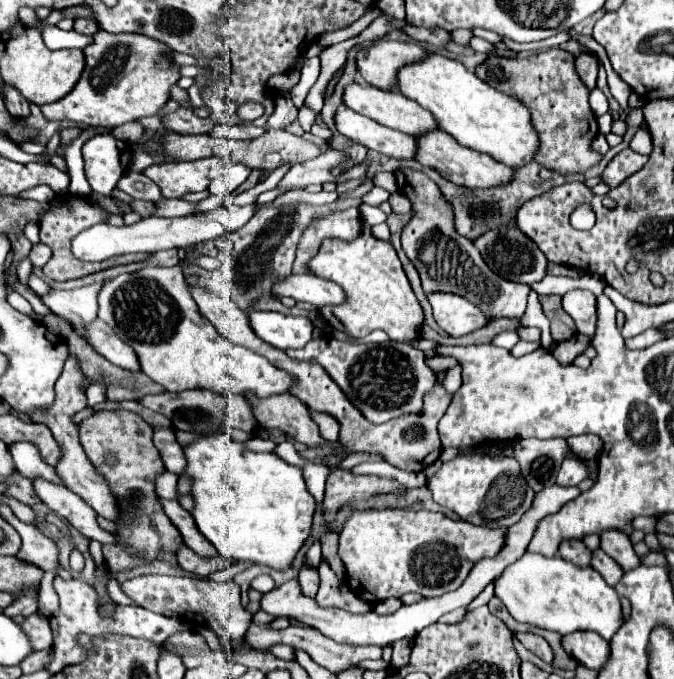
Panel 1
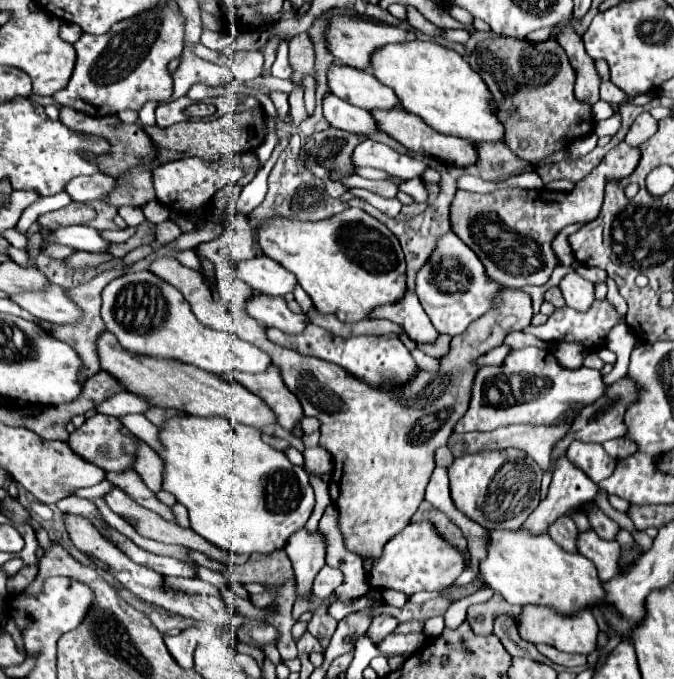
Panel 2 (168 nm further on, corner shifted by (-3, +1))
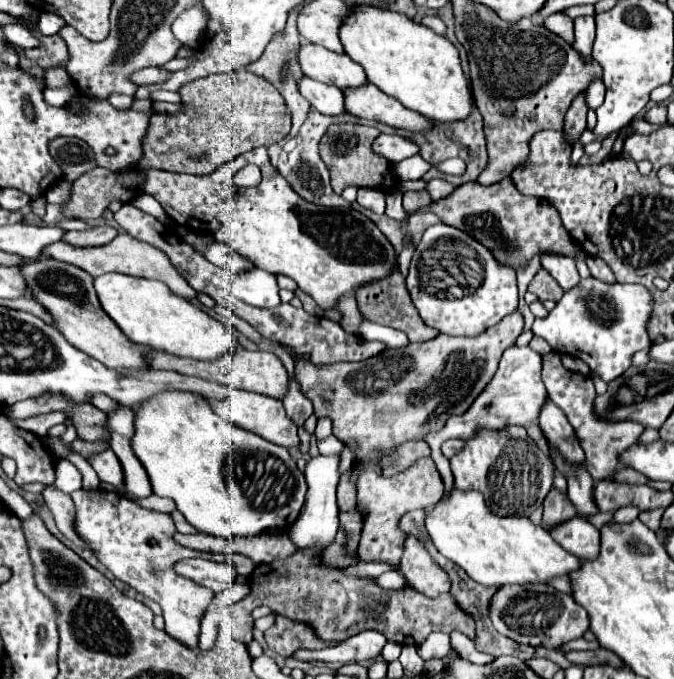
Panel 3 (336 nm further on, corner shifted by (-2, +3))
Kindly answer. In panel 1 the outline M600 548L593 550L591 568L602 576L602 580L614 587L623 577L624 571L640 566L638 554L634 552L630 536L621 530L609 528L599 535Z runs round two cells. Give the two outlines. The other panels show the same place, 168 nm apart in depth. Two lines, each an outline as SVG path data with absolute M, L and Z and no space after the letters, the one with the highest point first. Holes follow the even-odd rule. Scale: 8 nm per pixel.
M609 528L599 535L600 548L619 566L623 571L632 570L640 566L641 562L638 554L634 552L633 544L631 544L630 536L622 533L621 530Z
M601 548L593 550L590 565L609 586L614 587L623 577L624 571L621 569L621 566Z

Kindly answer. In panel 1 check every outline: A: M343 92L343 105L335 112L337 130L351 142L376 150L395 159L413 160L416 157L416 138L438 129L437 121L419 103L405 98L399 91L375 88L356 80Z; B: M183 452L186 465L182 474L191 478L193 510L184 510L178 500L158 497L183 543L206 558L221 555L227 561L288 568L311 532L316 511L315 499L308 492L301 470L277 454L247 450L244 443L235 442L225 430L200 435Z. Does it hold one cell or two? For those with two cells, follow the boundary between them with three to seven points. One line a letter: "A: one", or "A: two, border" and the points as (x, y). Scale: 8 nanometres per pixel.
A: two, border (343, 105), (347, 105), (355, 111), (367, 115), (388, 127), (408, 133), (415, 139)
B: two, border (190, 511), (189, 513), (196, 528), (218, 554)

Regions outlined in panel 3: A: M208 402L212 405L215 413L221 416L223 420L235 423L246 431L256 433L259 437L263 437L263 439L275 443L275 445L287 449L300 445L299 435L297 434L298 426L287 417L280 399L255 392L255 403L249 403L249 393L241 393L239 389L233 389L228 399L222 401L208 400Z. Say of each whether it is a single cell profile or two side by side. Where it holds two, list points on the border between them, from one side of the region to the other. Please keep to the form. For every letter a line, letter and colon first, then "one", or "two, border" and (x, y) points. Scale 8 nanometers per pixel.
A: one

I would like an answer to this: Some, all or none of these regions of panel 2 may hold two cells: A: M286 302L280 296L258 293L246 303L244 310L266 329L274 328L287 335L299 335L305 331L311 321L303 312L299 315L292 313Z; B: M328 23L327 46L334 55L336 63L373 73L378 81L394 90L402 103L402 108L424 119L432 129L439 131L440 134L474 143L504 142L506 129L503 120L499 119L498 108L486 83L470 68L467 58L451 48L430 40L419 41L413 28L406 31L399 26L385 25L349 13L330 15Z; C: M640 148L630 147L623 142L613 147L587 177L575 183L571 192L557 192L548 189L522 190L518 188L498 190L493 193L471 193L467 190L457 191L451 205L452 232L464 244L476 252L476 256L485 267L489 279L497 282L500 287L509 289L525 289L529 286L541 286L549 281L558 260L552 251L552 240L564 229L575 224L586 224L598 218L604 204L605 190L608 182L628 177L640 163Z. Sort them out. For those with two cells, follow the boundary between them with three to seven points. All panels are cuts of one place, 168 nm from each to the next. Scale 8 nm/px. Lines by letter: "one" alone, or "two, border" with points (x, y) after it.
A: one
B: two, border (416, 39), (381, 46), (371, 56), (371, 71)
C: one

